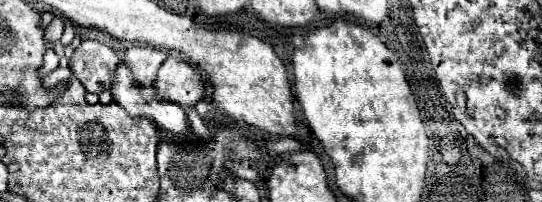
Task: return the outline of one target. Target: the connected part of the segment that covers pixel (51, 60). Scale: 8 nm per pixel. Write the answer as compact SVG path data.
M48 48L46 54L44 54L44 64L40 66L40 74L48 74L48 72L52 72L54 68L58 68L58 62L60 62L60 58L56 56L56 52L54 52L52 48Z

